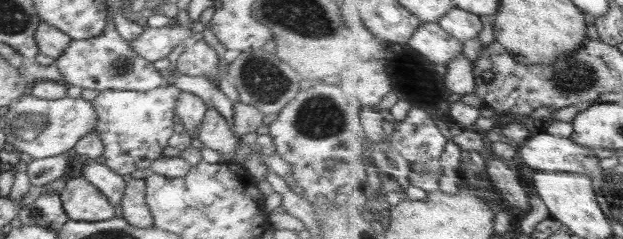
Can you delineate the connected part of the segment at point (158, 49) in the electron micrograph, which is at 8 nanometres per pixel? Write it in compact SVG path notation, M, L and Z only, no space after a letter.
M186 24L173 27L147 28L139 39L129 41L131 48L147 61L157 61L167 57L179 45L191 42L193 33Z

